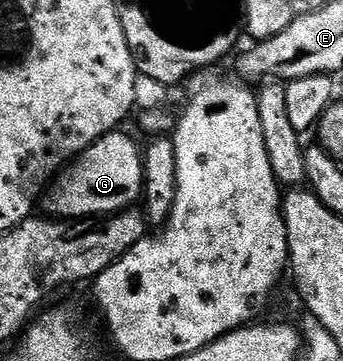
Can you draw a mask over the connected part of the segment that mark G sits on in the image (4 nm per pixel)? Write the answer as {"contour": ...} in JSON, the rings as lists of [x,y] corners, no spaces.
{"contour":[[[120,130],[108,132],[100,140],[95,140],[94,143],[92,143],[85,152],[80,153],[79,156],[75,157],[75,159],[73,159],[71,163],[67,165],[66,170],[61,171],[59,175],[57,175],[55,179],[51,181],[50,187],[46,192],[46,200],[48,196],[47,215],[49,217],[59,218],[61,220],[71,220],[73,222],[80,222],[80,219],[82,219],[83,216],[100,216],[99,218],[107,218],[117,212],[123,212],[125,210],[131,209],[133,205],[135,205],[132,203],[134,203],[135,200],[137,203],[137,201],[141,199],[144,190],[144,161],[142,159],[142,152],[139,147],[136,149],[136,144],[131,140],[130,137],[123,136],[122,133],[123,131]]]}

